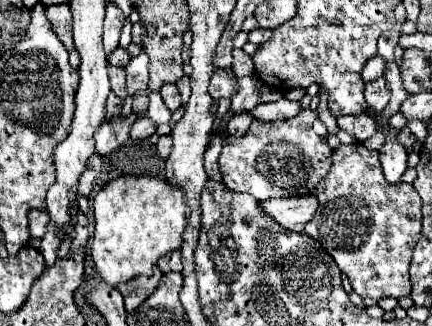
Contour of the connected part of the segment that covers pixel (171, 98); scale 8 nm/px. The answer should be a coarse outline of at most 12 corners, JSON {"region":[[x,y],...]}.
{"region":[[162,85],[160,95],[170,111],[180,109],[176,85]]}

